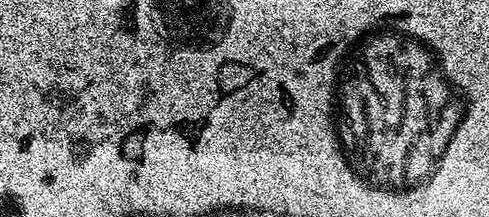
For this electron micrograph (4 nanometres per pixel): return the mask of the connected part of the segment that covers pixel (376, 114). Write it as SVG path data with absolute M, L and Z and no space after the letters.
M380 18L380 22L372 22L368 30L360 30L352 42L344 42L336 58L328 54L324 62L316 58L316 62L308 62L308 66L332 66L332 98L328 98L328 126L332 126L332 142L336 142L340 162L348 166L348 174L352 174L364 190L376 190L376 194L412 194L412 190L436 190L436 182L460 182L460 162L452 162L452 170L444 170L444 158L448 158L448 150L452 150L452 142L456 142L456 134L460 134L464 118L472 114L472 98L464 94L464 86L456 86L456 82L452 82L452 74L444 70L444 58L440 58L440 50L436 50L432 42L424 42L420 34L400 30L400 22L396 22L396 18Z

